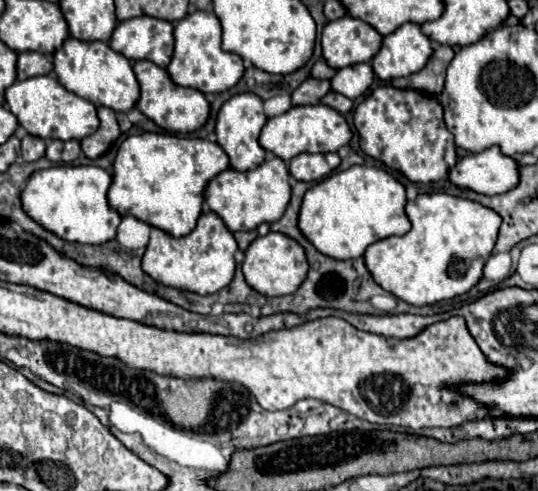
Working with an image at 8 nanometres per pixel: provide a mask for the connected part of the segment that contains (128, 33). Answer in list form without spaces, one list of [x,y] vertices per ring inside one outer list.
[[[134,17],[120,21],[112,33],[110,47],[124,57],[148,59],[158,67],[168,67],[174,53],[174,27],[170,21],[156,17]]]

